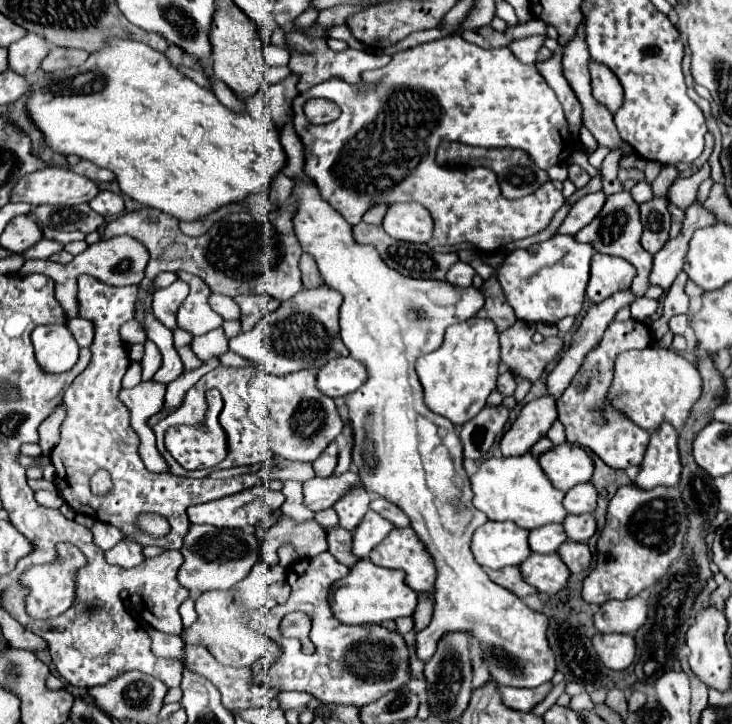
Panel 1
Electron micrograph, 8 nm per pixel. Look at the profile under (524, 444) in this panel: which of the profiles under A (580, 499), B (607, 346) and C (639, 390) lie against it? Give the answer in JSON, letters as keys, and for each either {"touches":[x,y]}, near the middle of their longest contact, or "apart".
{"A":"apart","B":{"touches":[556,409]},"C":"apart"}

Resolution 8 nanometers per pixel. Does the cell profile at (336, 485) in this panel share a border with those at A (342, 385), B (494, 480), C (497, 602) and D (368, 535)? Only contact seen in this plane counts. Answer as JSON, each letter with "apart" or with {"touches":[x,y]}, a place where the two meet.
{"A":"apart","B":"apart","C":{"touches":[357,476]},"D":"apart"}

